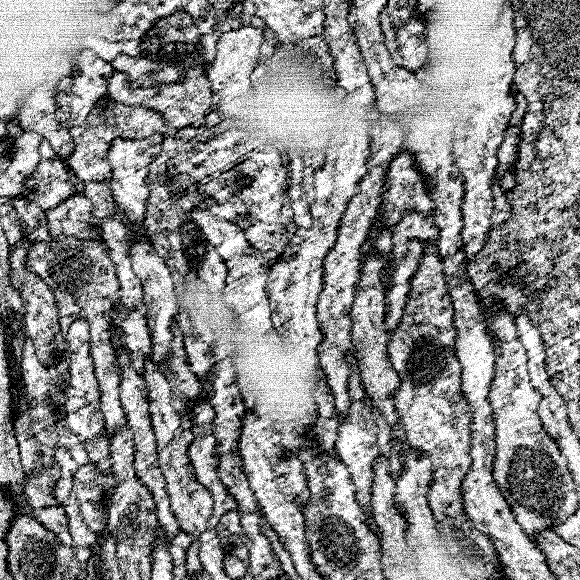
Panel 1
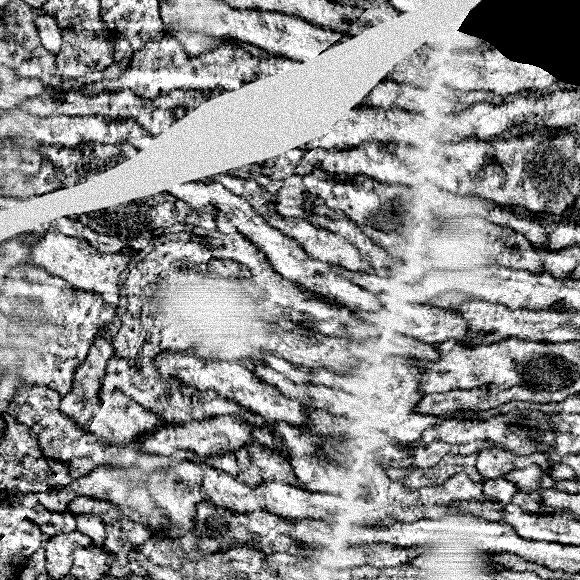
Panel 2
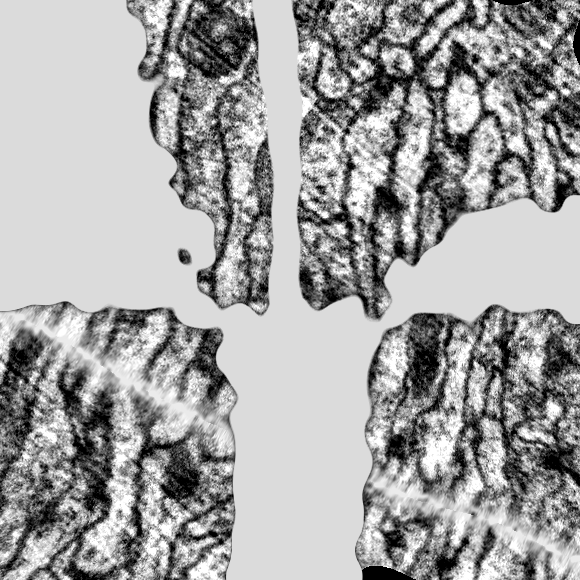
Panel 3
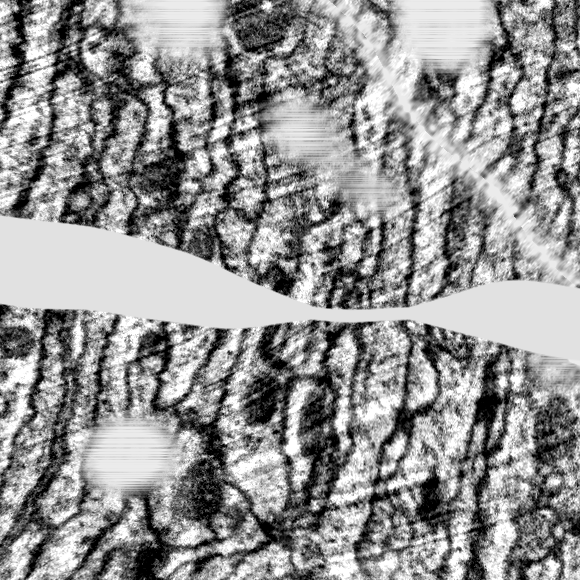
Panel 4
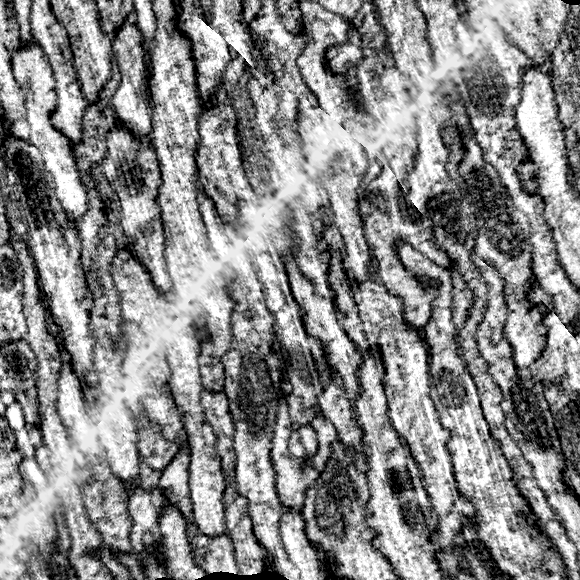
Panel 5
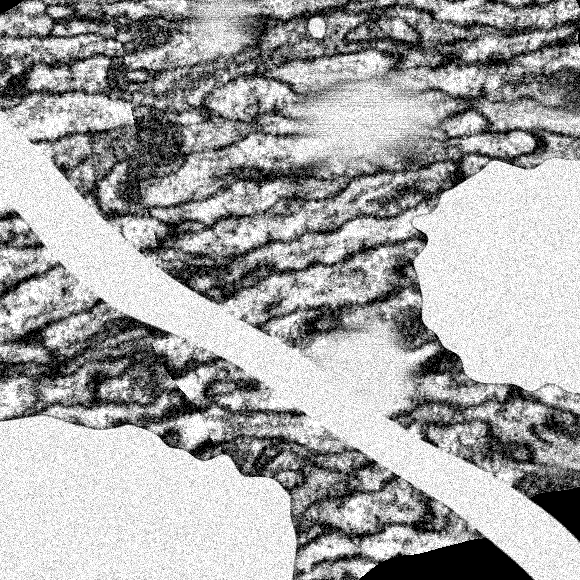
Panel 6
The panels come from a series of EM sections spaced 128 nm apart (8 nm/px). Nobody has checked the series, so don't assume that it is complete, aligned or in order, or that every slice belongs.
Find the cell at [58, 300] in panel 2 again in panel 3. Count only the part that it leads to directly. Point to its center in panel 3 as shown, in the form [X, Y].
[404, 21]

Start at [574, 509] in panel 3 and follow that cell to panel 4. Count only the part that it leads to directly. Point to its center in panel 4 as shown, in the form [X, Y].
[543, 576]

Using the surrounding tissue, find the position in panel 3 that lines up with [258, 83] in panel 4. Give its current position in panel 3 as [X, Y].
[218, 105]

